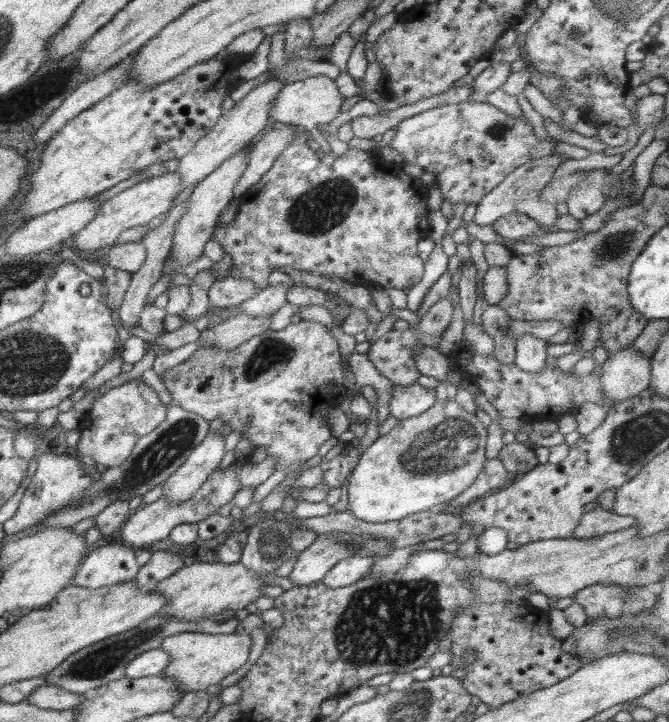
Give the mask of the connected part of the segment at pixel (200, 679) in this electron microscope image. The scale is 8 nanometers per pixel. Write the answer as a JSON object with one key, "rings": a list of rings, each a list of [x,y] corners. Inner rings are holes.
{"rings":[[[202,631],[182,632],[164,638],[160,648],[169,655],[170,661],[160,675],[170,677],[184,693],[207,690],[242,668],[248,660],[252,647],[251,636],[244,634],[206,634]]]}

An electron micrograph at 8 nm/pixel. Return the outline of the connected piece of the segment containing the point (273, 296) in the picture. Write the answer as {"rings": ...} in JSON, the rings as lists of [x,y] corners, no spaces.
{"rings":[[[278,283],[276,286],[266,285],[260,289],[252,298],[229,307],[232,311],[242,311],[253,317],[270,317],[287,303],[285,294],[289,288],[286,283]]]}

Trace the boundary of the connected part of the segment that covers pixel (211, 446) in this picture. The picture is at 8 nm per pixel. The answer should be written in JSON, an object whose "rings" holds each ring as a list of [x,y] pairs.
{"rings":[[[208,431],[203,441],[192,450],[186,462],[164,480],[163,495],[171,503],[188,500],[207,479],[207,476],[219,468],[224,458],[224,437]]]}

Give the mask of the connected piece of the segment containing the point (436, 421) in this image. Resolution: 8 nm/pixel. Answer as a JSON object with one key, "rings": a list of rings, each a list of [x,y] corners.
{"rings":[[[421,342],[415,344],[413,357],[422,376],[438,380],[436,402],[426,412],[401,420],[359,456],[346,485],[348,510],[362,521],[397,521],[420,511],[439,509],[472,486],[487,461],[487,428],[454,400],[458,387],[448,382],[452,359]]]}

